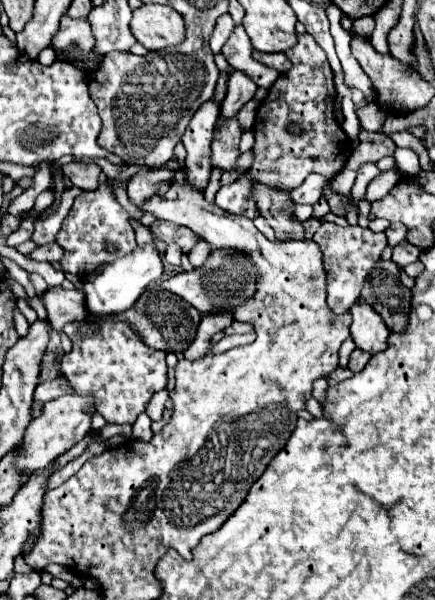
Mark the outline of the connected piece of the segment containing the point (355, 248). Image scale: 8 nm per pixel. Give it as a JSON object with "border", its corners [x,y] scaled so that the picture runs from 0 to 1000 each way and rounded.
{"border":[[[740,370],[722,390],[722,403],[736,410],[754,450],[754,507],[768,520],[795,520],[823,497],[851,443],[864,443],[878,417],[887,413],[883,387],[855,387],[832,377],[772,377],[763,370]]]}

